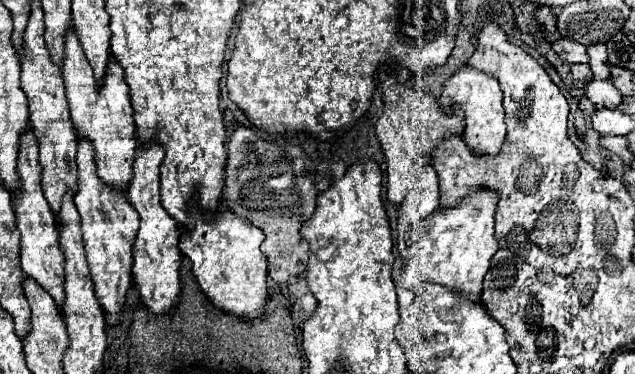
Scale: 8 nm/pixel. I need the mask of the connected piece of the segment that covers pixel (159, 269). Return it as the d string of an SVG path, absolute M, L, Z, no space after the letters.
M156 142L138 148L134 160L134 180L128 190L128 202L140 216L140 230L134 242L134 282L140 292L142 304L152 314L168 314L178 304L178 278L180 278L180 232L176 220L162 208L160 202L160 162L164 158L164 148Z

